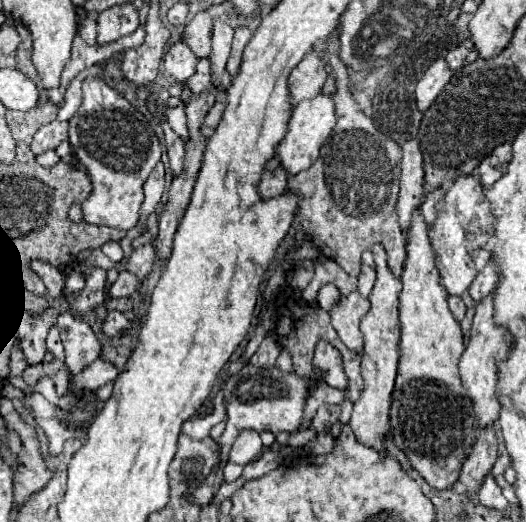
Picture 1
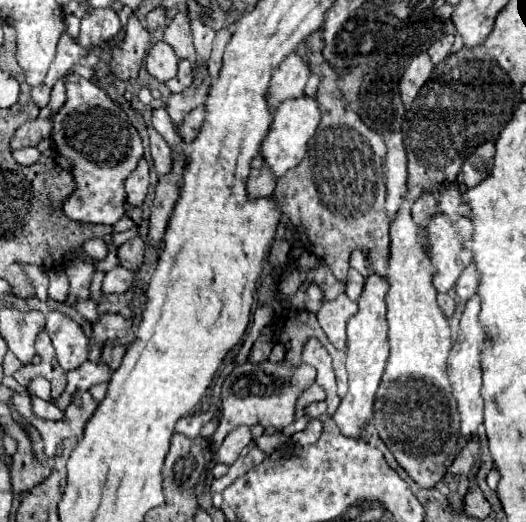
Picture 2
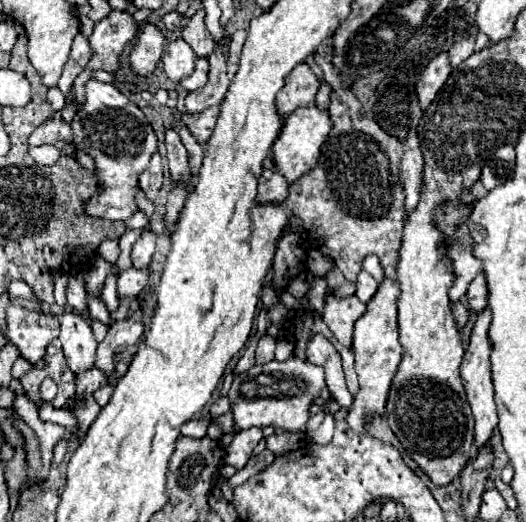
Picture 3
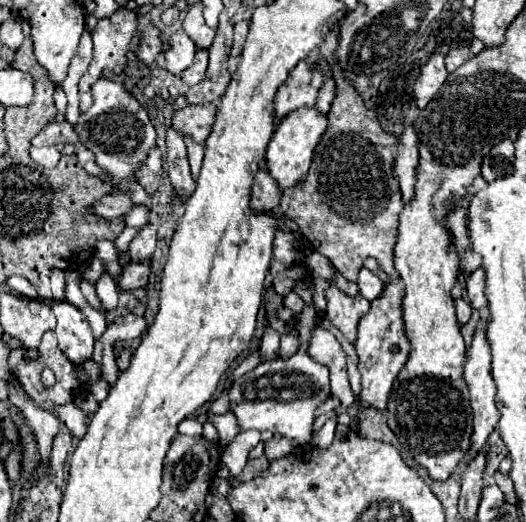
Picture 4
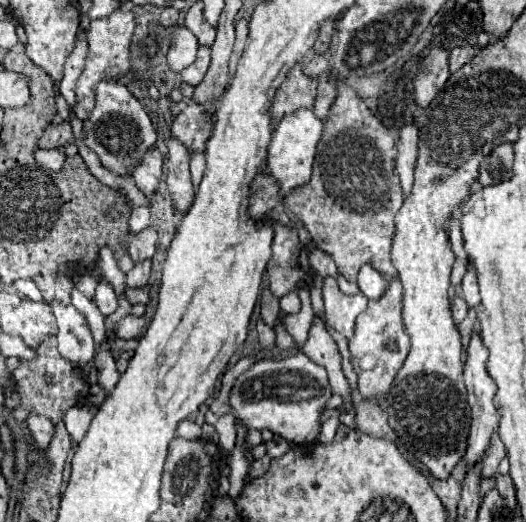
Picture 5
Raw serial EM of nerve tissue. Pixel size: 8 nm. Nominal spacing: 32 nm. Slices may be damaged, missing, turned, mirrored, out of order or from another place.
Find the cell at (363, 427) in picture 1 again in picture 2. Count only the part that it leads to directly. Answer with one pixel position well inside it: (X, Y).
(367, 333)

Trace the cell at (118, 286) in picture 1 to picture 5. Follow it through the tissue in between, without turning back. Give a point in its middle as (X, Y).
(138, 278)

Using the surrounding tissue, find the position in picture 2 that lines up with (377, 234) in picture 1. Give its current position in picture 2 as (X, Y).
(365, 235)

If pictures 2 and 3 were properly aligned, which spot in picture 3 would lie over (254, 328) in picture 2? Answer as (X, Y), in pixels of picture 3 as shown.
(258, 331)

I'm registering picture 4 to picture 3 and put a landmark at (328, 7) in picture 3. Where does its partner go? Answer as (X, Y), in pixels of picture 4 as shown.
(336, 0)

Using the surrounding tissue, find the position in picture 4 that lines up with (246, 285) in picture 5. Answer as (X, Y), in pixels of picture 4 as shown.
(250, 285)

